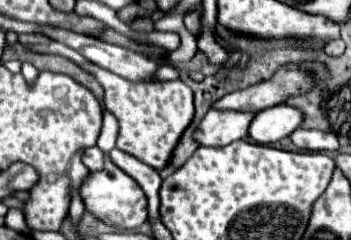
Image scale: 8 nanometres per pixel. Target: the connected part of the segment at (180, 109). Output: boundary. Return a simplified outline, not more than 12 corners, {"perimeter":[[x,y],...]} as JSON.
{"perimeter":[[64,44],[30,46],[98,78],[116,148],[162,170],[194,118],[180,79],[128,82]]}

